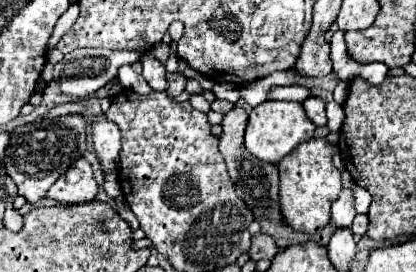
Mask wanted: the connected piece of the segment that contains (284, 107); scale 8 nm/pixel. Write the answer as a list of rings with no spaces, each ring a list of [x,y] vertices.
[[[266,100],[266,102],[258,104],[256,108],[252,108],[252,112],[250,112],[246,136],[244,136],[244,148],[246,148],[246,152],[254,154],[262,162],[278,164],[298,144],[310,140],[314,136],[314,130],[316,130],[316,126],[308,120],[300,102]]]

